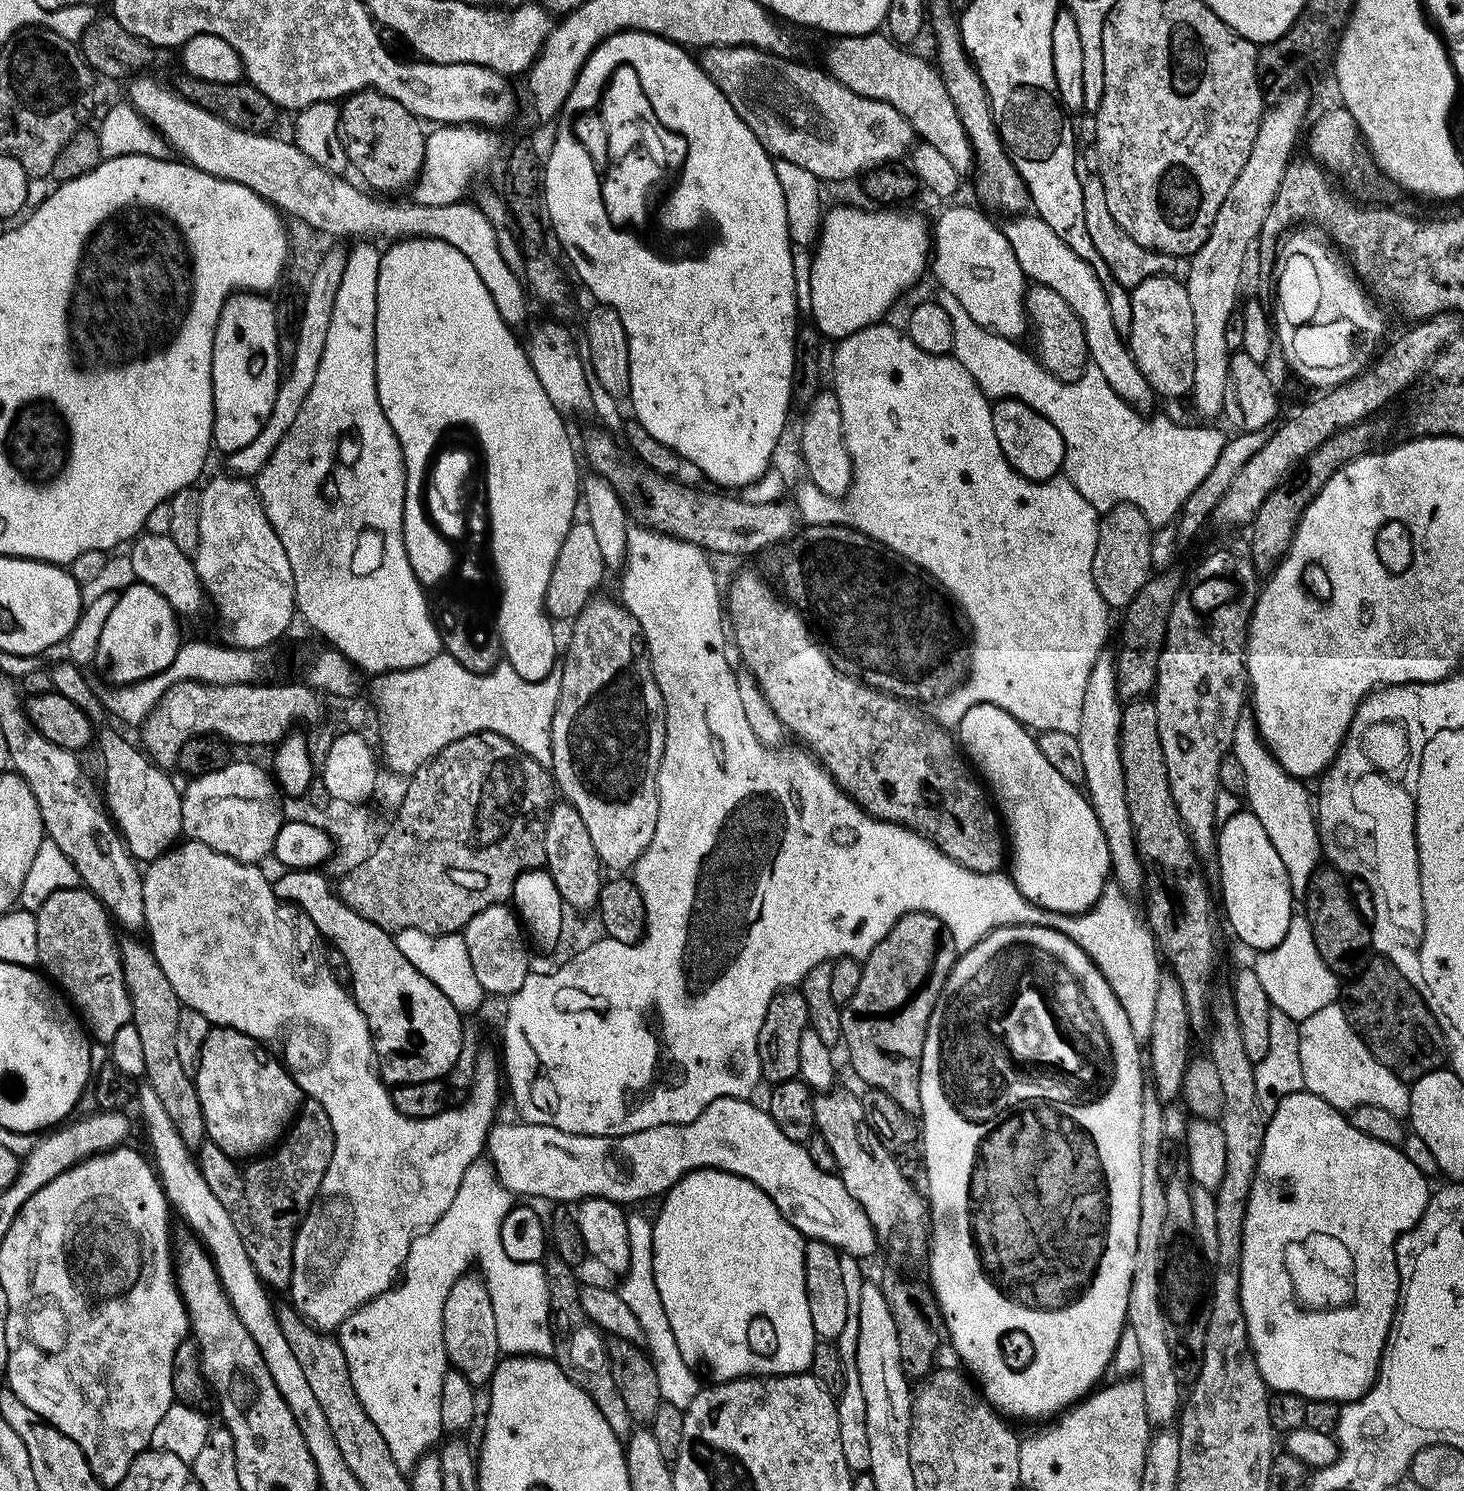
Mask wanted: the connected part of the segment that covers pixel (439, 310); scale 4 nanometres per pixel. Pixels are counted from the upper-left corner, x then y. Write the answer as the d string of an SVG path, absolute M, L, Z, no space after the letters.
M413 236L398 240L387 245L383 249L380 257L380 265L378 266L378 302L376 303L376 389L378 390L378 402L382 406L382 410L386 414L386 418L390 422L390 426L394 430L394 434L398 438L398 442L404 451L404 469L408 477L406 478L406 498L404 499L404 545L406 546L406 554L410 558L410 566L414 570L414 574L420 579L420 584L425 591L430 593L428 599L428 608L431 610L431 620L434 626L439 630L439 634L465 634L468 635L470 642L476 640L477 643L485 644L490 641L498 641L502 645L503 655L506 657L507 663L518 673L523 673L524 668L536 668L539 664L544 664L547 660L557 659L558 648L556 652L556 632L553 621L548 615L548 610L544 606L546 598L546 590L550 586L550 574L554 570L554 562L558 558L558 550L562 550L562 538L566 538L566 534L572 529L572 525L578 516L578 501L581 499L580 485L582 483L582 471L576 465L576 456L578 460L578 452L572 449L572 440L568 437L569 426L566 420L560 416L558 410L554 408L552 402L546 396L546 392L542 388L542 383L538 380L531 362L525 352L525 345L516 341L513 329L502 318L502 314L498 314L498 306L494 306L494 298L490 298L490 294L486 290L486 285L482 282L482 278L478 278L478 270L474 270L470 258L466 258L466 254L462 254L462 250L454 250L454 246L450 246L450 242L442 242L435 240L429 236Z

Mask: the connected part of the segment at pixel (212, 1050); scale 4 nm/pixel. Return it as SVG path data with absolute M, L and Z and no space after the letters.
M223 1026L209 1027L206 1042L202 1042L194 1083L198 1106L202 1106L204 1131L211 1143L233 1158L256 1158L271 1149L299 1113L301 1090L288 1069L271 1054L253 1036Z

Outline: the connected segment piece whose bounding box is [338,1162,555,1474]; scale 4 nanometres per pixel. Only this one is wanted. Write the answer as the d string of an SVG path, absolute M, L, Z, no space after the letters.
M477 1162L469 1166L466 1174L462 1174L462 1186L458 1186L458 1194L454 1194L450 1210L446 1210L446 1214L442 1214L442 1218L438 1218L434 1226L425 1228L414 1238L399 1283L368 1304L362 1305L338 1329L338 1339L350 1366L350 1382L354 1382L354 1390L366 1414L370 1414L382 1438L386 1438L386 1446L390 1446L390 1454L394 1454L398 1470L405 1474L411 1473L421 1456L442 1436L442 1378L450 1368L444 1349L442 1306L446 1306L446 1294L450 1294L450 1286L454 1286L456 1279L471 1269L468 1267L472 1263L476 1261L480 1266L479 1271L490 1290L501 1353L508 1356L535 1355L545 1358L555 1353L548 1277L540 1264L514 1262L507 1257L502 1247L500 1227L513 1206L513 1193L500 1185L500 1179L487 1163Z

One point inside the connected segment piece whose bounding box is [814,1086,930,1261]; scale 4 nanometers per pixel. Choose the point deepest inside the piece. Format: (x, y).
(899, 1213)

